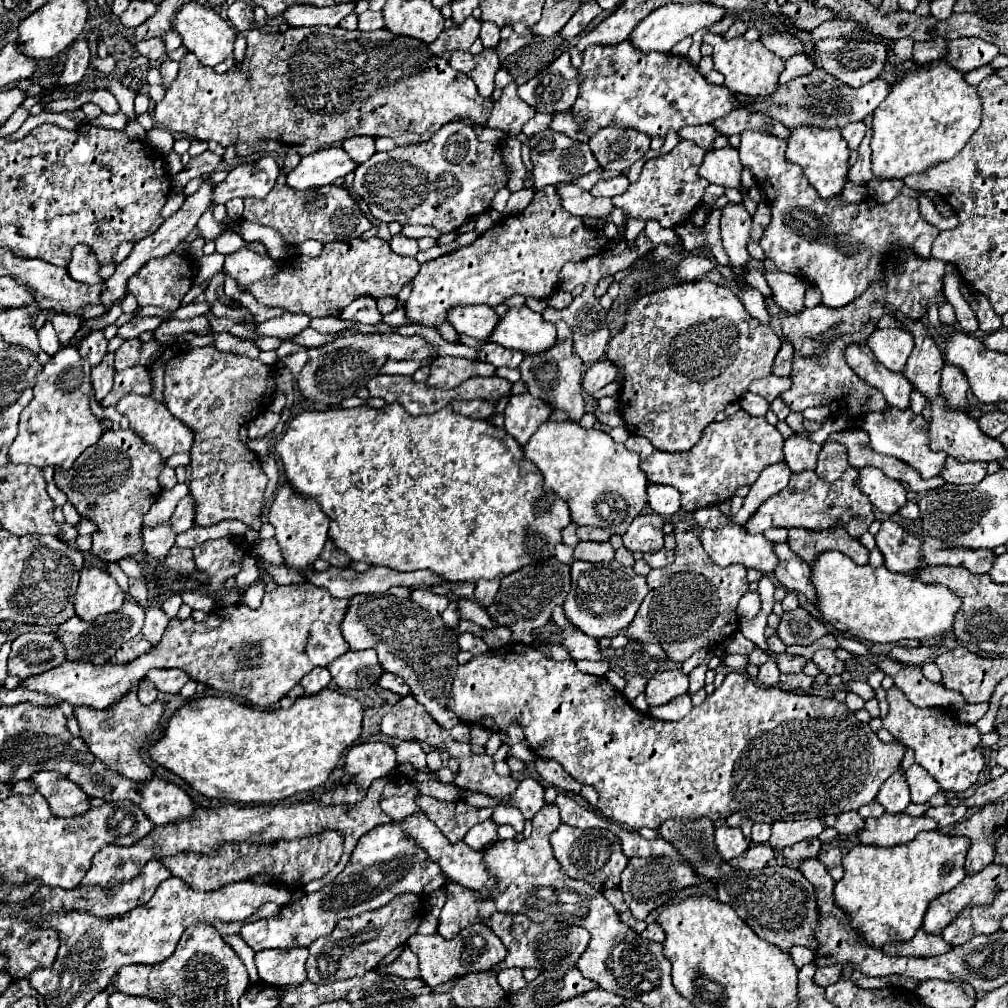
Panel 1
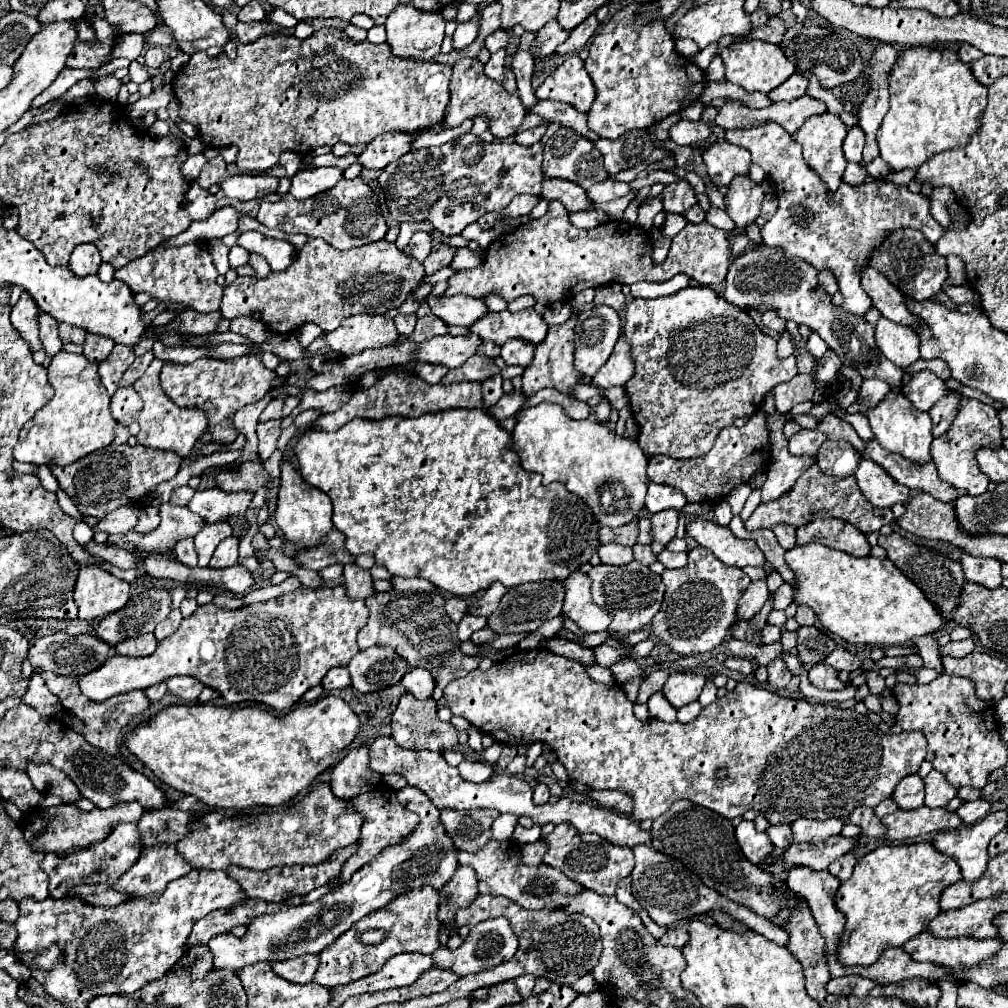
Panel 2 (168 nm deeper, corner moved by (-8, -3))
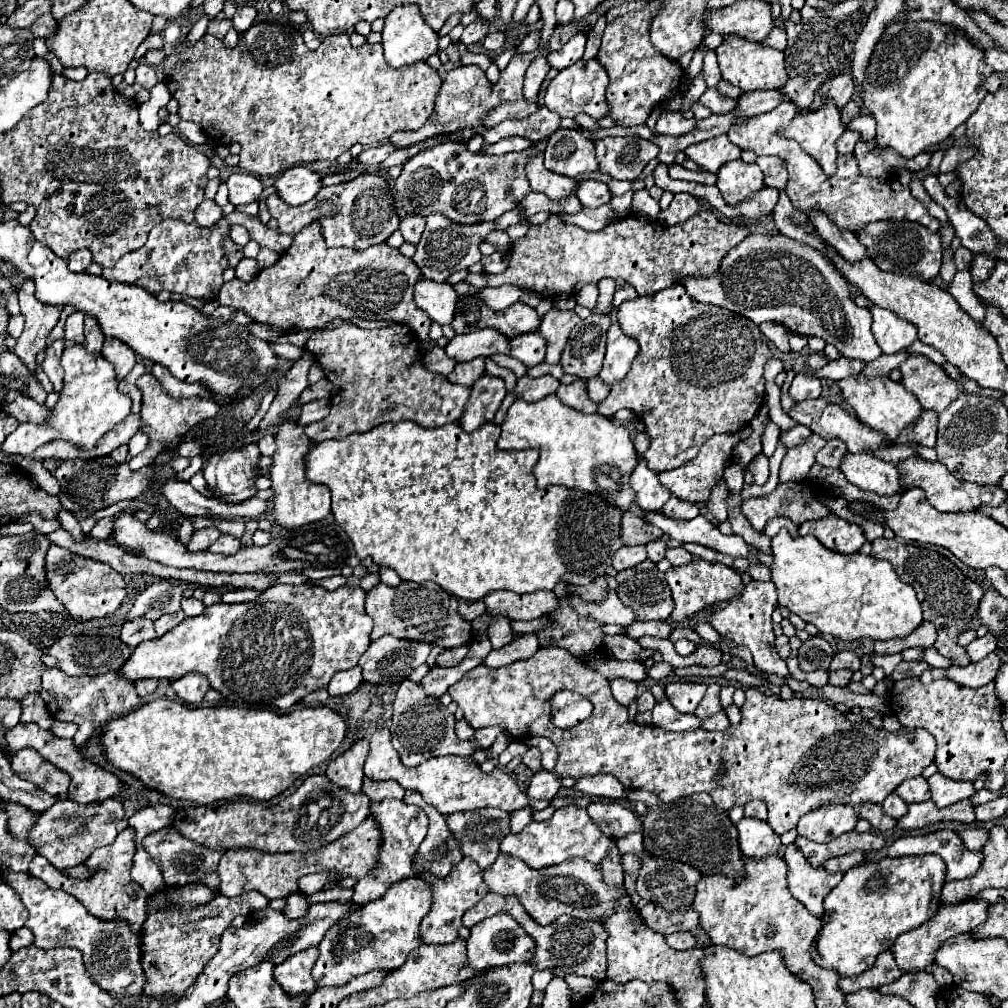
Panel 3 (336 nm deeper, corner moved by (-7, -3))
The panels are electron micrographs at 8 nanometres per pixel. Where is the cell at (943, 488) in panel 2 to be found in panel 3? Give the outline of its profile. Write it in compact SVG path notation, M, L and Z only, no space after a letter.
M913 455L913 457L907 457L907 459L901 459L897 465L897 471L899 471L899 479L901 479L901 485L903 489L913 489L913 487L919 487L927 493L927 499L929 503L941 511L941 513L959 513L959 511L973 511L977 509L979 505L989 505L989 507L995 507L995 505L1001 505L1005 501L1005 491L999 489L997 485L977 485L977 483L965 483L965 481L959 481L955 479L947 467L939 461L927 461L919 455Z

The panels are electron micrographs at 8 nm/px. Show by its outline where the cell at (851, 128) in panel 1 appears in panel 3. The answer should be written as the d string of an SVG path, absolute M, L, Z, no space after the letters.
M845 131L839 139L837 139L837 151L841 153L841 155L851 155L853 153L853 149L855 149L855 145L859 143L859 133L857 131Z

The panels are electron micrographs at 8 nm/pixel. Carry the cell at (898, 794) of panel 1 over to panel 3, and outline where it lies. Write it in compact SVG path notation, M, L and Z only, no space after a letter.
M921 775L903 781L903 783L895 789L895 793L897 793L905 803L923 803L923 801L931 799L929 785L927 785L927 781L925 781Z

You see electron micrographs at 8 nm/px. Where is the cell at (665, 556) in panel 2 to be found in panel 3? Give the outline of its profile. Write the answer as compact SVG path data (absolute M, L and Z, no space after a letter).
M675 547L675 549L667 549L665 559L667 559L673 567L679 567L679 565L691 563L691 561L693 561L693 555L687 553L683 547Z

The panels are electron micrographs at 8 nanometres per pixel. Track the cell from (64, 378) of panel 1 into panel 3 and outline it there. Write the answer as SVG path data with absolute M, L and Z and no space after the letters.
M73 345L63 351L61 367L65 371L63 389L57 405L51 409L47 423L21 423L3 443L3 451L9 455L31 455L37 447L49 441L69 441L77 449L89 451L99 439L109 433L131 413L131 399L117 389L113 365L101 355L91 355L83 345Z

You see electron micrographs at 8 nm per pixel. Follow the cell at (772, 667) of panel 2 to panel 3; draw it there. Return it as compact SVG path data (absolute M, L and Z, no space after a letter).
M751 581L749 585L745 585L743 593L733 599L729 605L725 605L723 609L715 611L709 617L709 623L719 631L721 637L729 637L733 643L737 645L747 645L747 649L753 655L755 667L765 671L765 673L773 673L779 675L783 679L789 679L789 669L787 663L779 657L779 653L775 651L775 635L773 635L773 621L771 621L771 613L773 609L777 609L777 593L775 593L775 585L771 581Z

